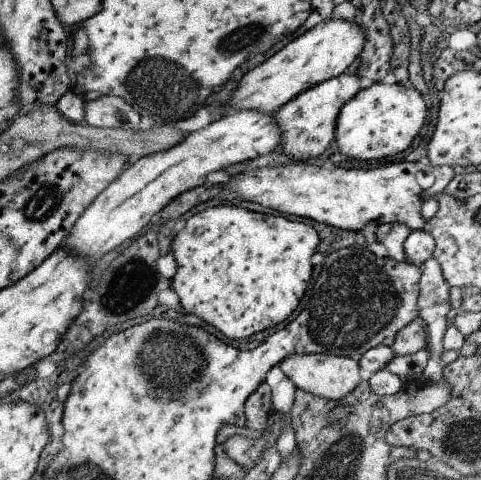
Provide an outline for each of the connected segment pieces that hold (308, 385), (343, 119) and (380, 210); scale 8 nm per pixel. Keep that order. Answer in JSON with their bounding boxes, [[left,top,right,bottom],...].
[[279,354,361,402],[333,82,425,160],[225,162,455,232]]

